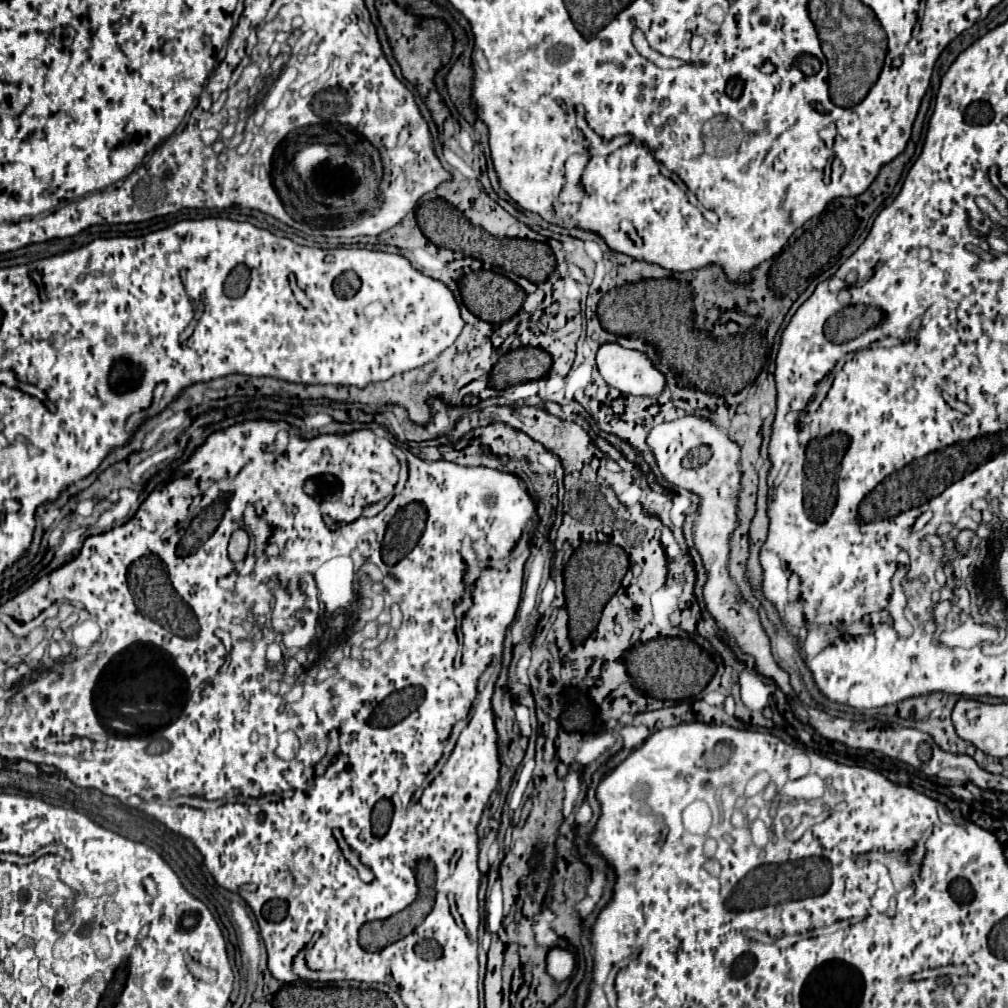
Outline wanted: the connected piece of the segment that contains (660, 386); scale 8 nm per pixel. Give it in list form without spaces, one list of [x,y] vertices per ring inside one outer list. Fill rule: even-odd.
[[[606,342],[606,344],[600,346],[596,362],[598,362],[598,370],[600,370],[602,378],[606,380],[606,384],[620,390],[620,392],[624,392],[624,394],[650,398],[655,396],[657,398],[666,388],[666,376],[654,366],[652,358],[648,354],[640,352],[640,350],[618,346],[618,342]]]

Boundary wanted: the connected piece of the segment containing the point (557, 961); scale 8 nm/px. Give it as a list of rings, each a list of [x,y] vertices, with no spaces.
[[[554,946],[546,956],[546,970],[558,984],[566,982],[572,976],[574,964],[574,954],[560,946]]]

